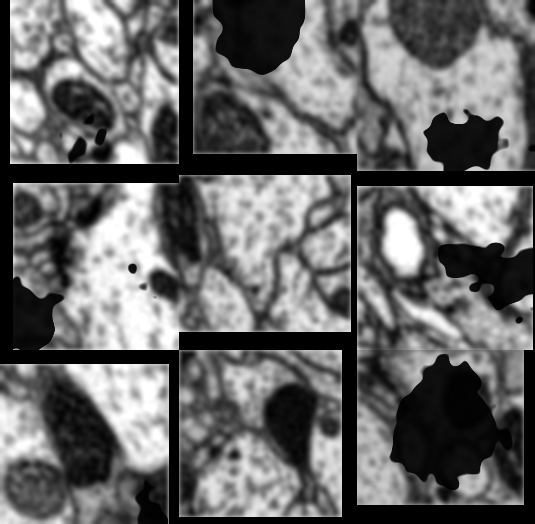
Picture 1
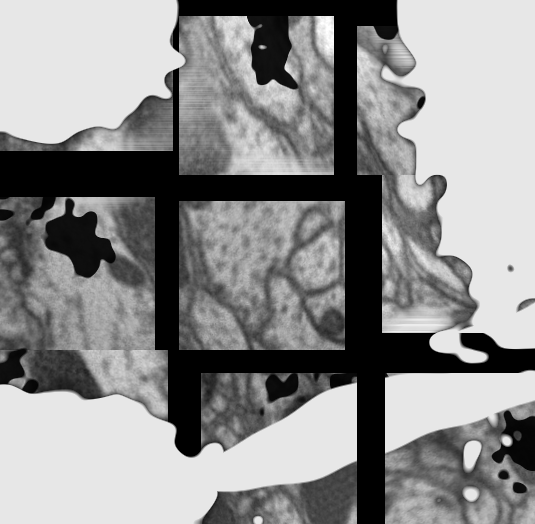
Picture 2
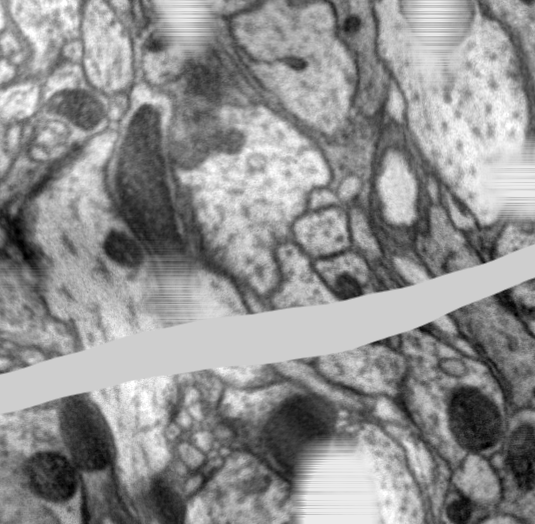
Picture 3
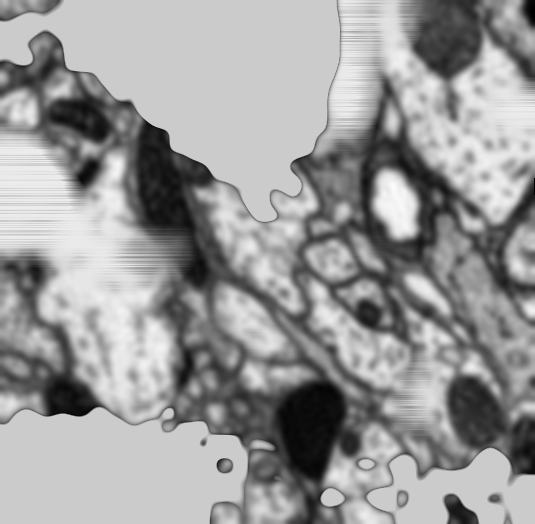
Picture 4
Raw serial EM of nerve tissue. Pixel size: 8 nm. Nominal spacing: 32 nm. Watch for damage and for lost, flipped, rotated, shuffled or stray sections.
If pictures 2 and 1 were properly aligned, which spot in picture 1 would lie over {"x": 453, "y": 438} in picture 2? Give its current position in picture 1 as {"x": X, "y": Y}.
{"x": 389, "y": 373}

